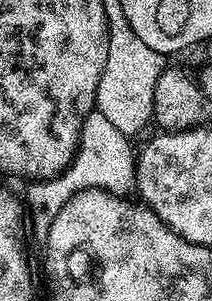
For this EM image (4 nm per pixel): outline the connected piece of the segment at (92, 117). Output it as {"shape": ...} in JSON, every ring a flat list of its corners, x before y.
{"shape":[[95,110,84,117,82,129,78,134,78,151,75,152,69,166,58,176,53,176,47,180,35,180,25,185,27,188,24,208,28,213,28,228,29,231,30,228,34,231,34,236,38,242,45,241,46,235,52,230,52,224,56,222,56,214,60,214,74,196,93,188,105,189,107,186,114,195,123,198,129,197,135,191,136,148,130,144,133,144,131,137,125,136,120,130,116,130,116,126,112,126,112,122,108,122,108,118,104,118,104,114]]}

